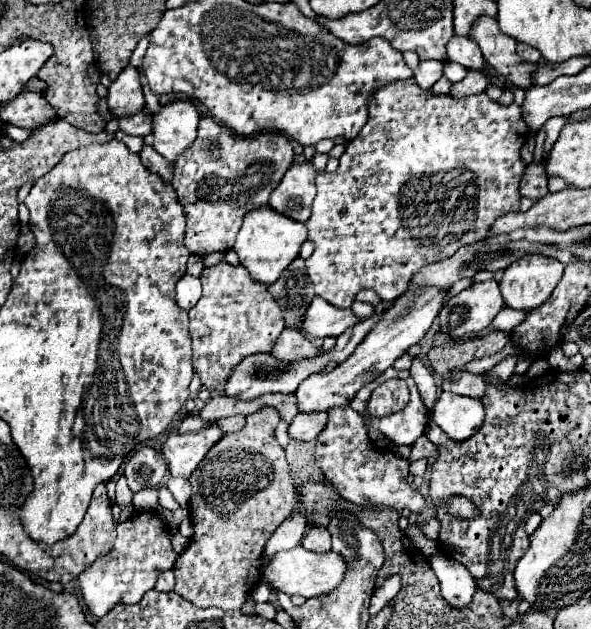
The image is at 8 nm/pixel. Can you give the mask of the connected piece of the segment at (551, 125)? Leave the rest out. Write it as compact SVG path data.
M553 117L545 123L545 129L547 129L547 139L545 139L545 145L543 145L543 153L549 151L549 147L553 147L553 141L557 139L557 135L561 133L561 127L565 125L565 117Z

